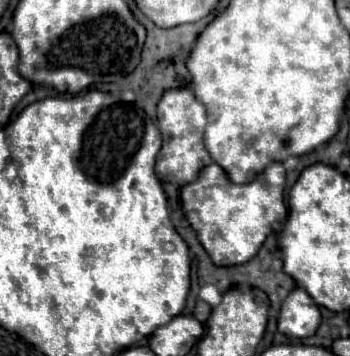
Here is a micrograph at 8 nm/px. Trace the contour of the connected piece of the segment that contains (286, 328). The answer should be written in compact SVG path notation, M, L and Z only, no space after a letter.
M295 288L281 304L279 312L279 332L289 338L313 336L319 328L321 312L313 298L303 290Z

